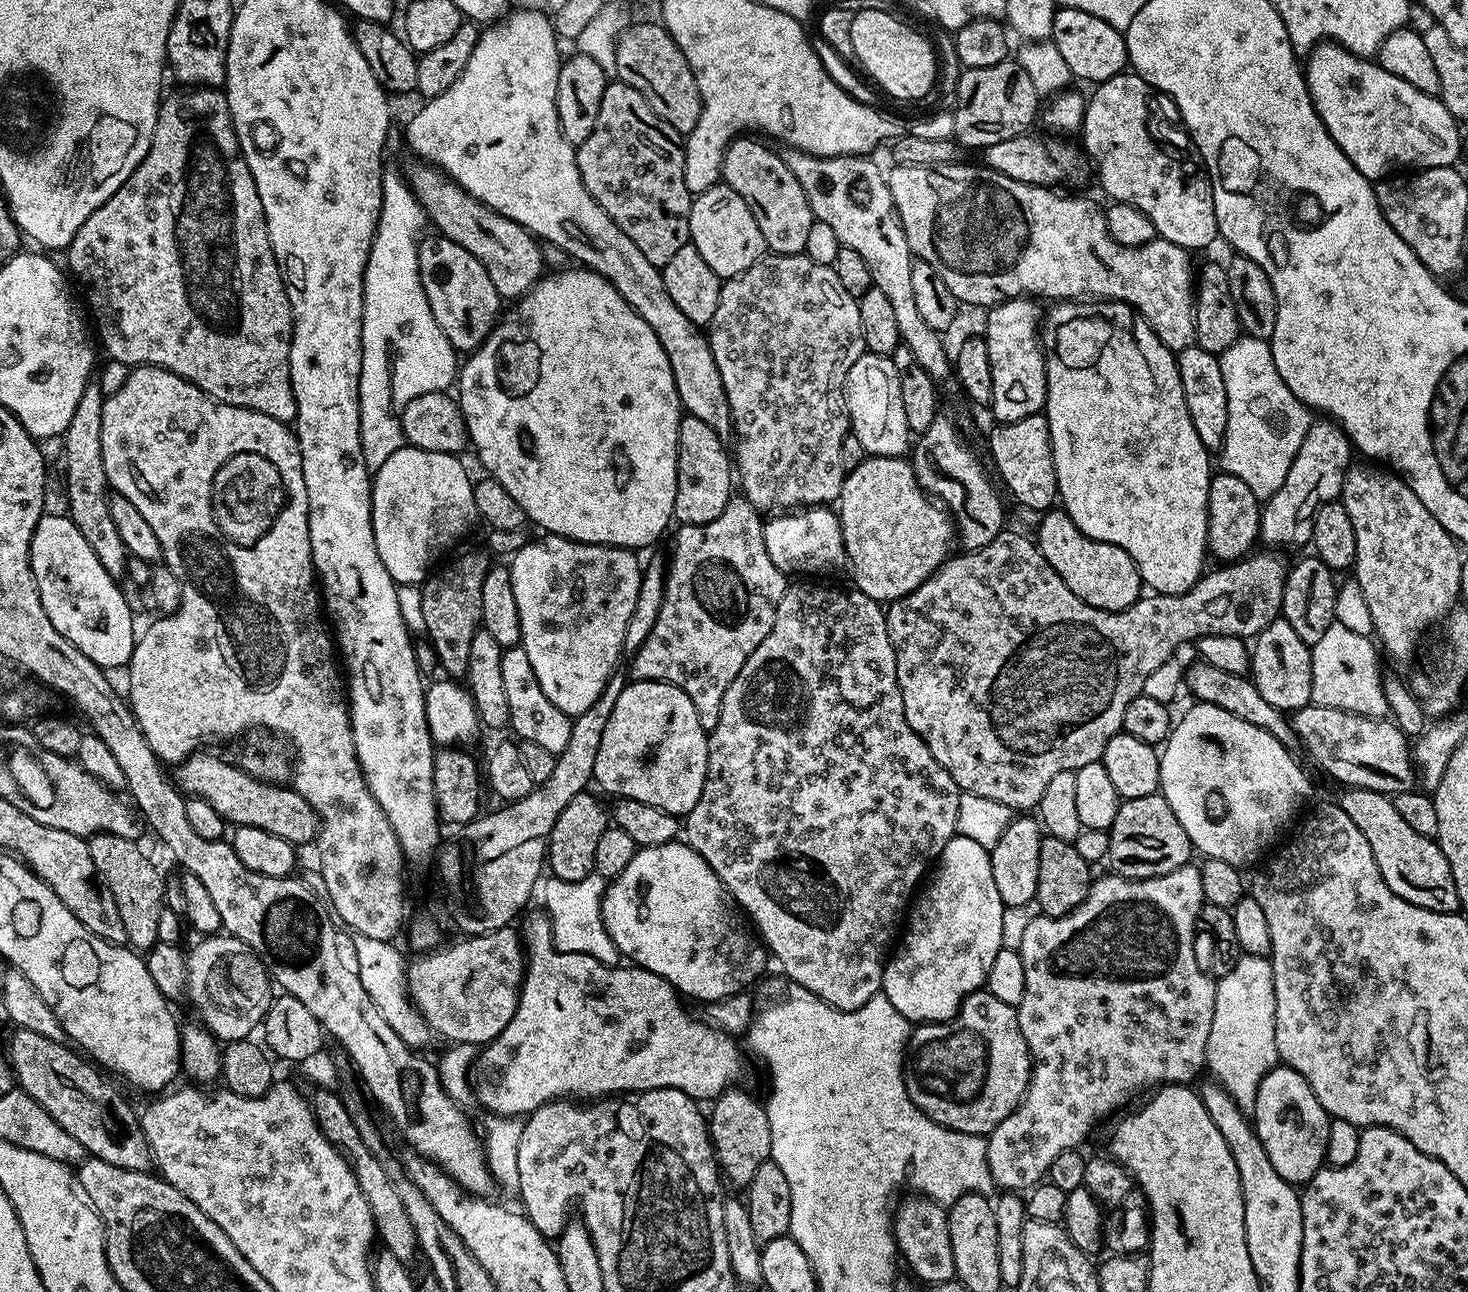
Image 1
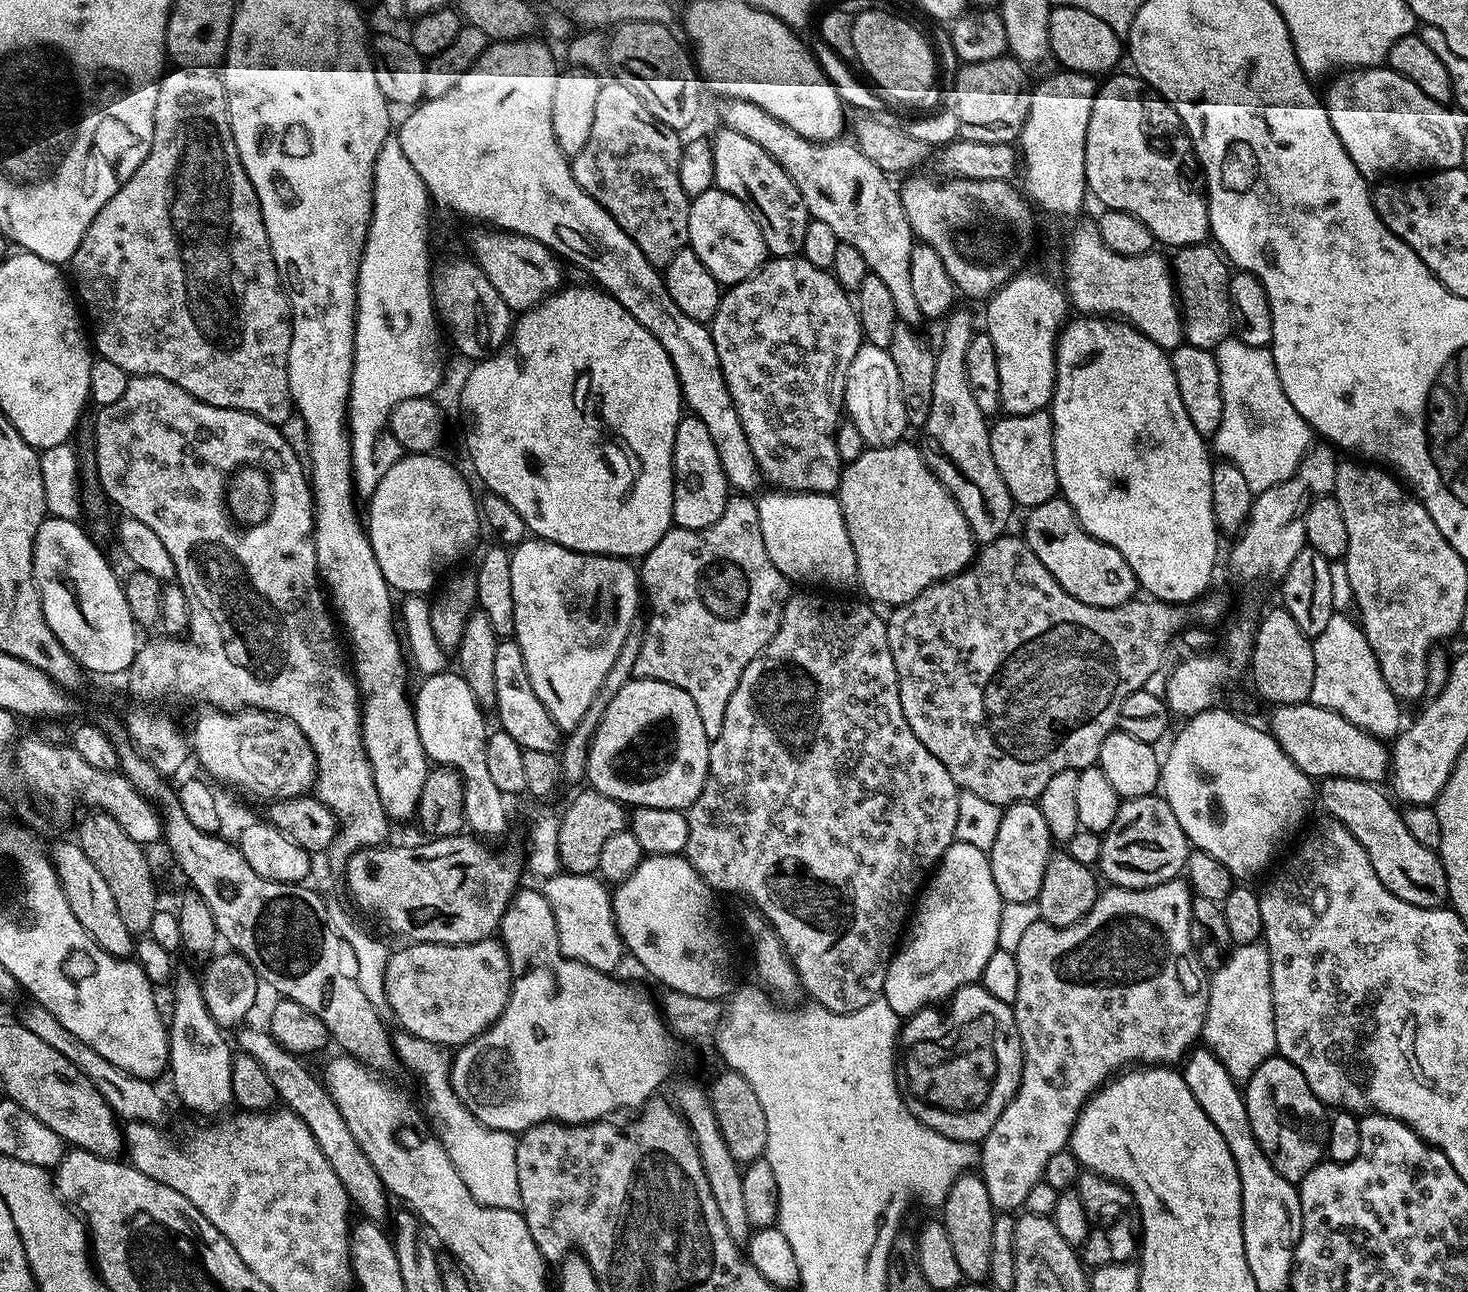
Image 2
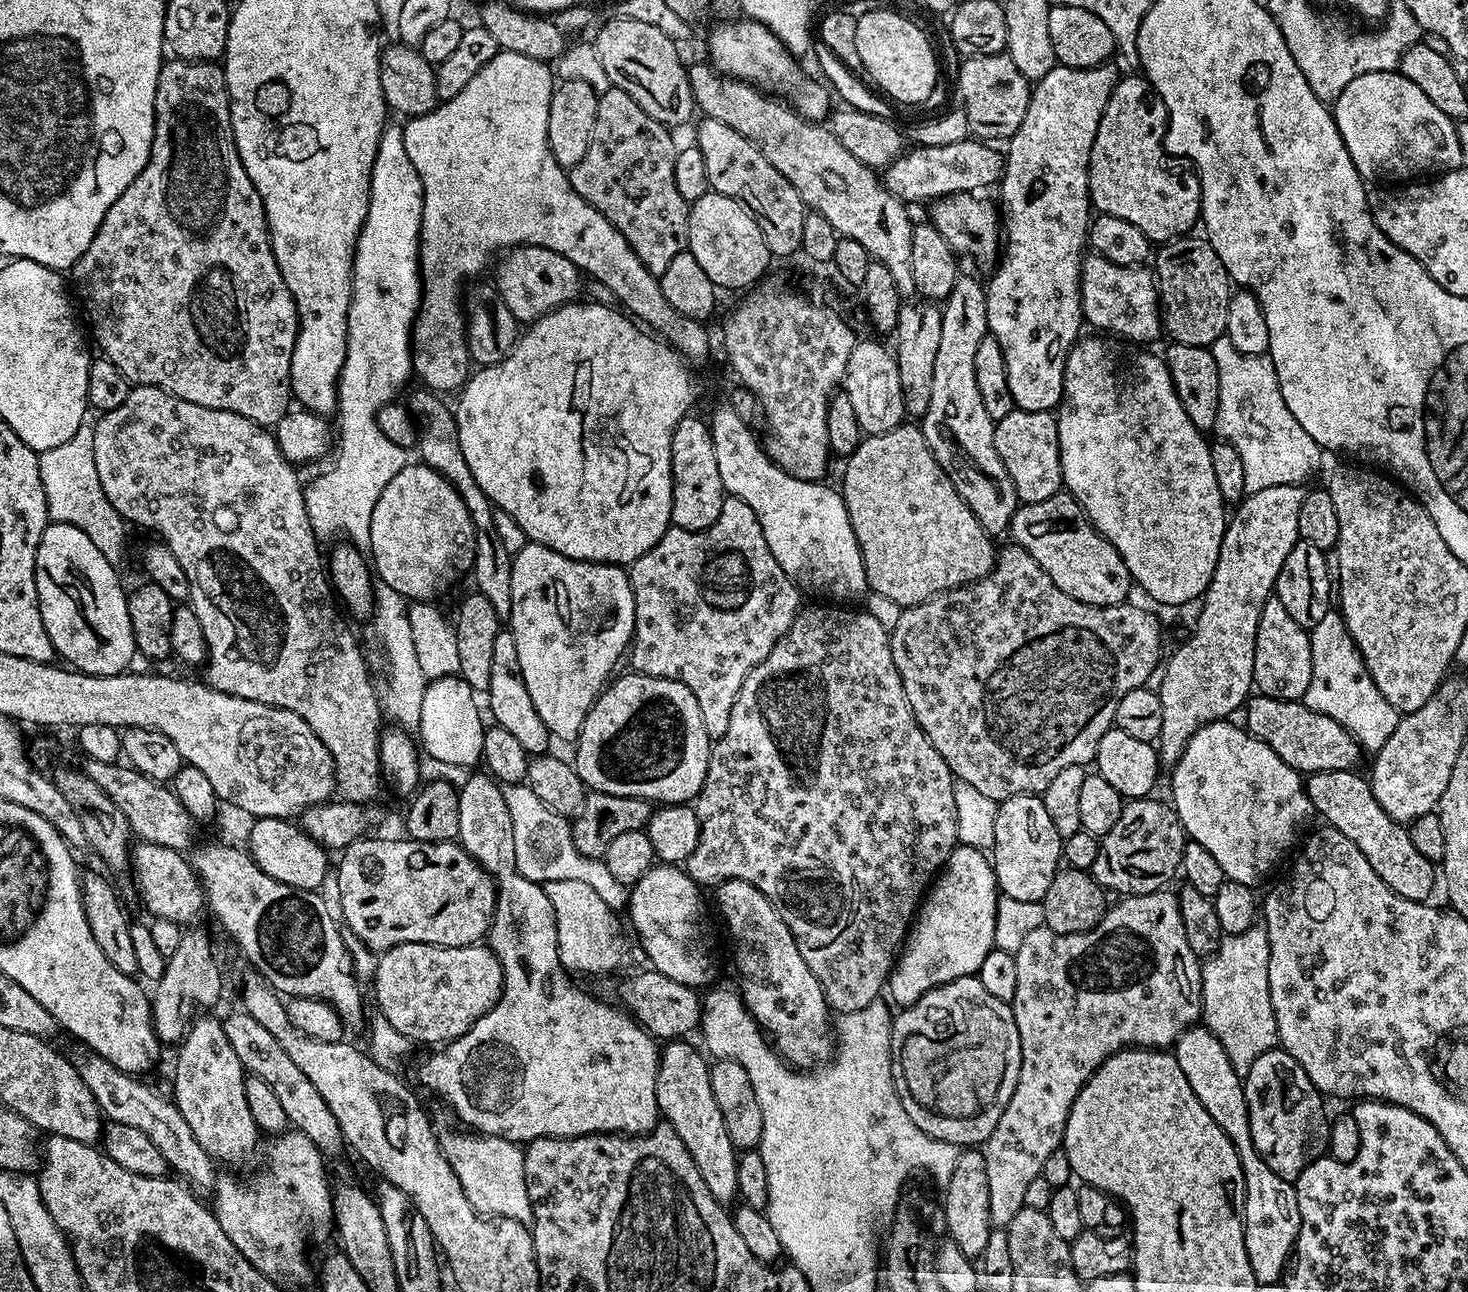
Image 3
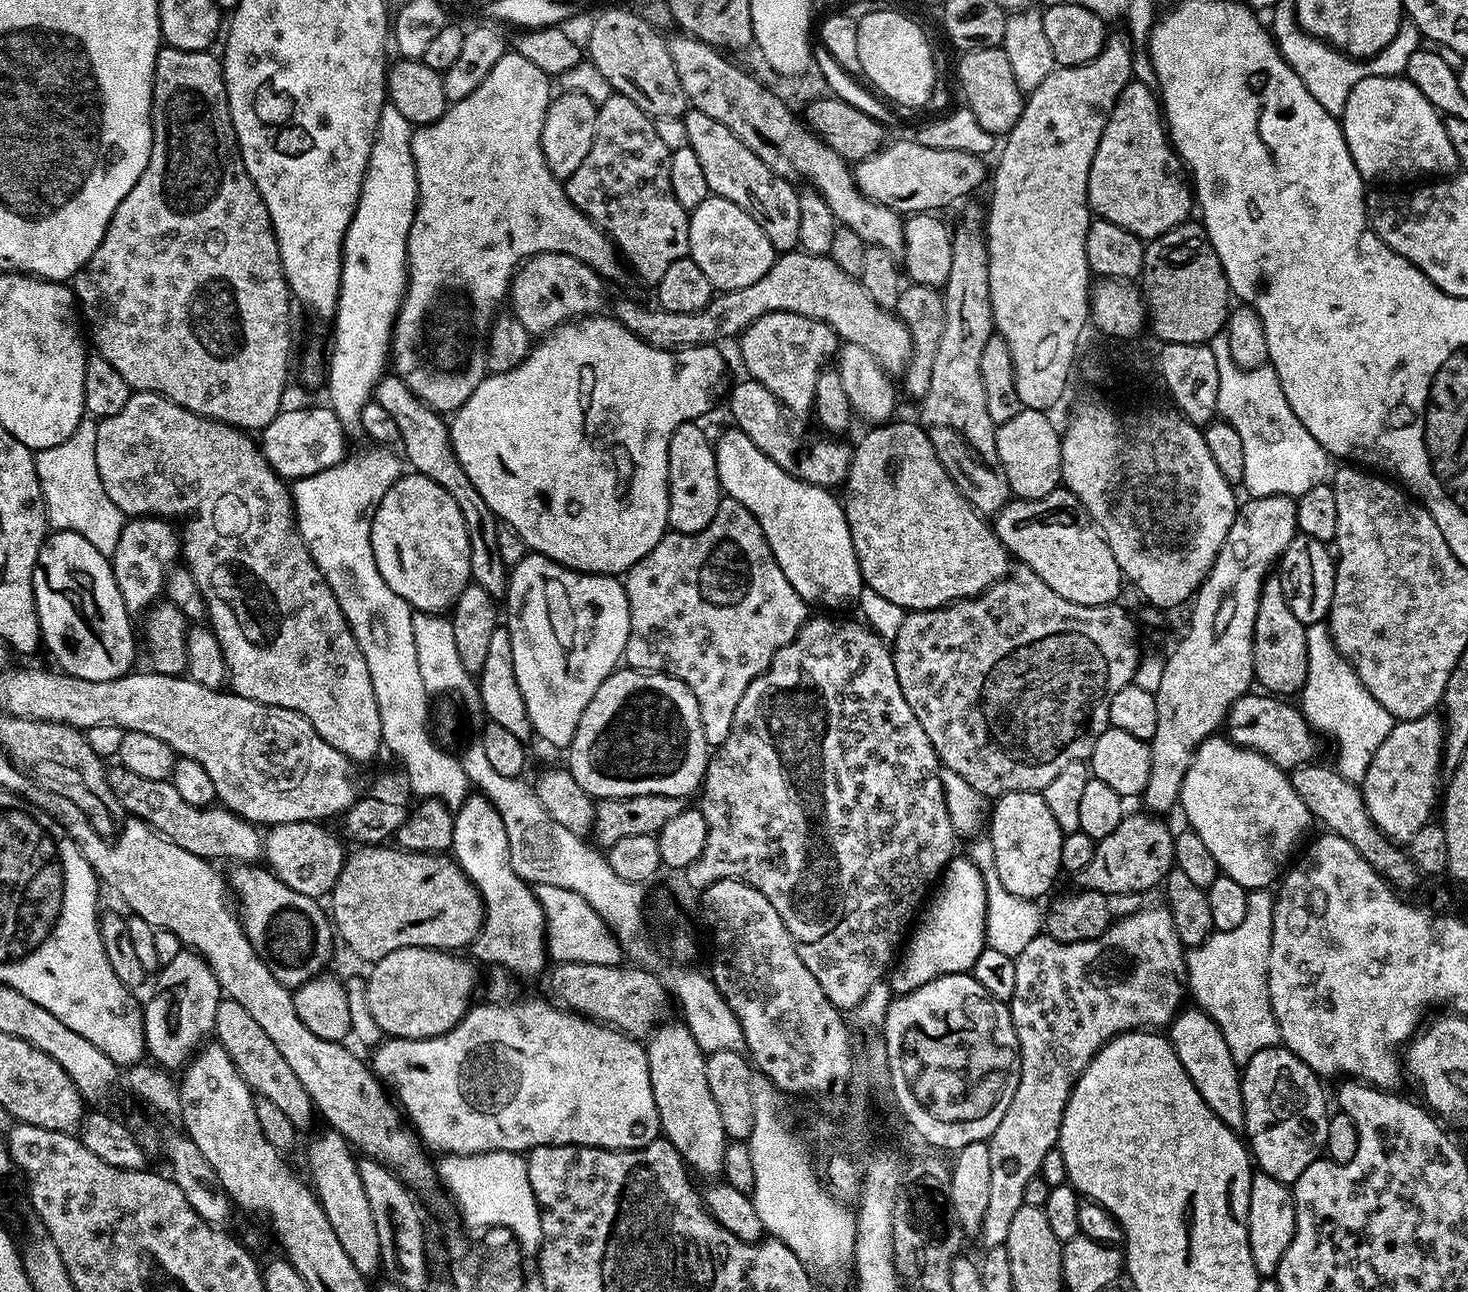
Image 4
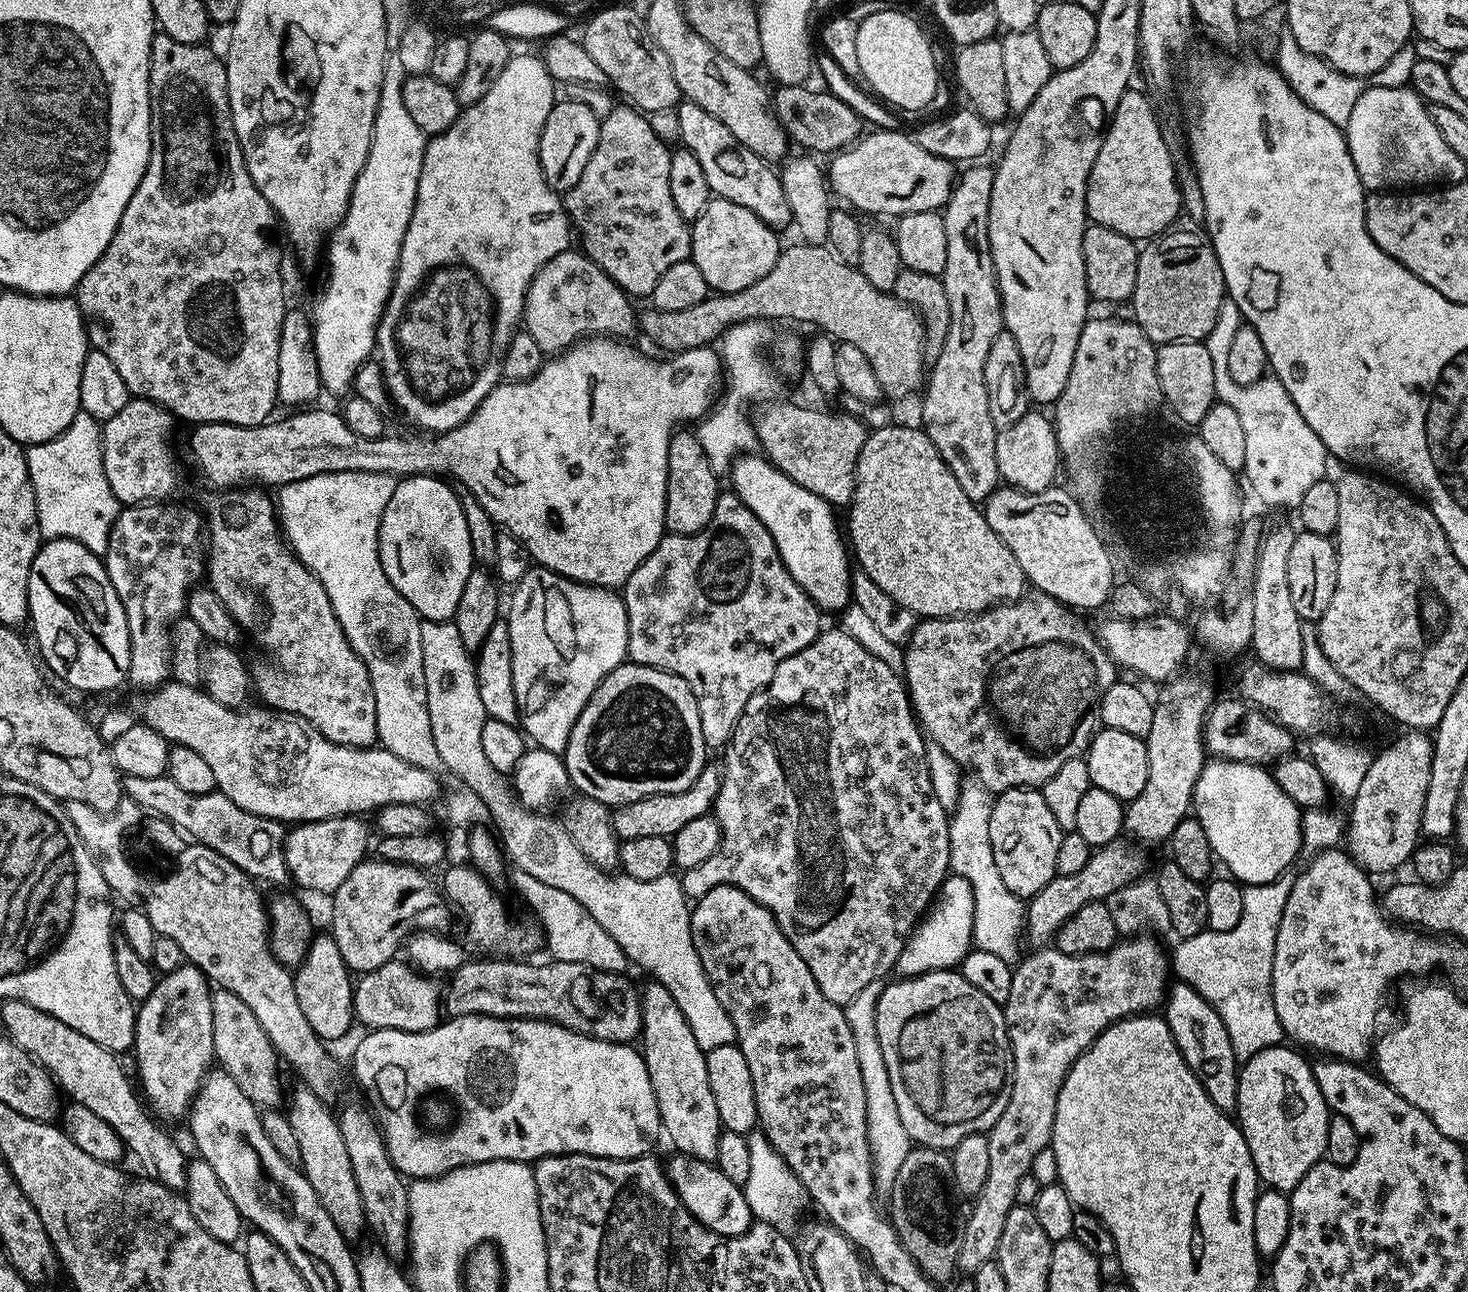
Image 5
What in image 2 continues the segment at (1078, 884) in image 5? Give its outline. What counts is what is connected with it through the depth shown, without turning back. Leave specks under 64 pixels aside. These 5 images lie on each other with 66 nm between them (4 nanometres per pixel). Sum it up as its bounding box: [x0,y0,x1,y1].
[1098,795,1190,888]

